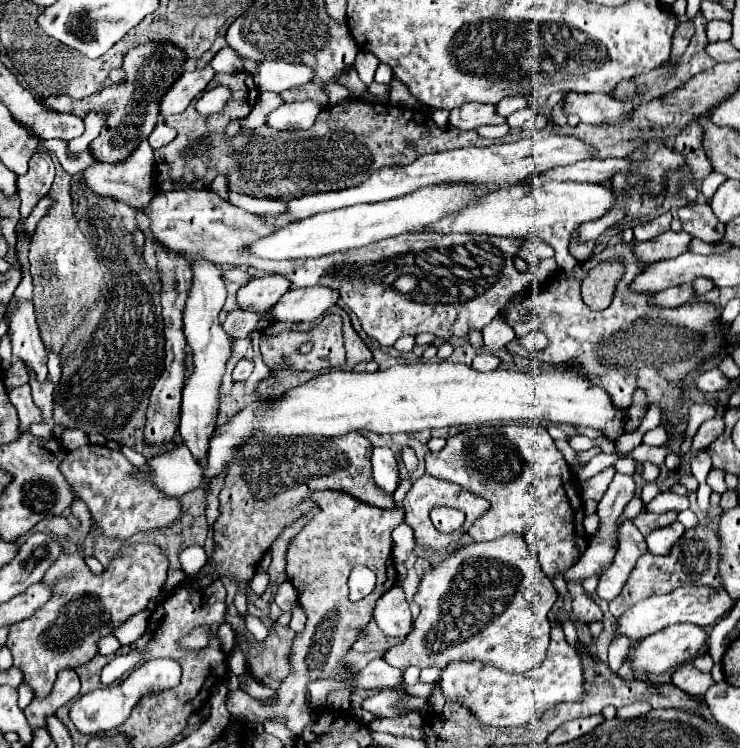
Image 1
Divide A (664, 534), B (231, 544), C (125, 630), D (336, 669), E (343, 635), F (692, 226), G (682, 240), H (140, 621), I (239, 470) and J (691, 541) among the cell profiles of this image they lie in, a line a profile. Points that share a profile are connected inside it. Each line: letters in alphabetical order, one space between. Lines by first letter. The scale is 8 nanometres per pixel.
A
B I
C H
D E
F
G
J

